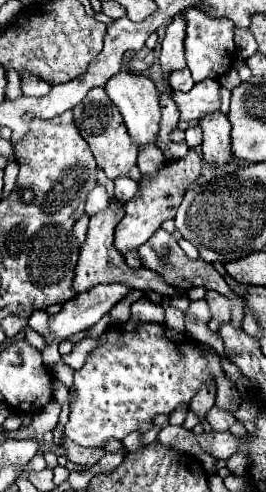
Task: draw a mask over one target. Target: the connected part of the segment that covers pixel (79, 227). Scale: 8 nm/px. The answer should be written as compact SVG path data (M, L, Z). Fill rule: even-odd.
M84 213L74 225L74 237L78 239L78 245L82 245L86 241L86 229L88 229L88 215Z

